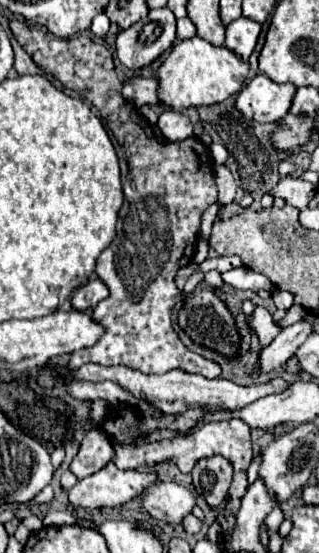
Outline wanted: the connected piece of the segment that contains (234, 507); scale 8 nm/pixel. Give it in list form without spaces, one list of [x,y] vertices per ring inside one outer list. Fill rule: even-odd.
[[[116,406],[114,410],[110,410],[110,414],[106,416],[106,420],[102,422],[102,430],[106,432],[106,436],[110,438],[110,444],[116,452],[114,456],[114,464],[122,470],[136,470],[136,468],[154,468],[160,462],[166,460],[176,460],[176,466],[180,468],[180,472],[192,472],[192,468],[196,466],[198,460],[202,460],[204,456],[224,456],[232,462],[233,481],[228,491],[228,499],[226,506],[222,508],[218,520],[224,526],[224,534],[230,534],[234,528],[234,516],[238,512],[240,506],[240,498],[246,492],[246,470],[252,462],[252,444],[250,444],[250,428],[242,422],[242,420],[222,420],[222,422],[208,422],[200,428],[196,428],[198,420],[206,414],[206,408],[190,408],[182,414],[164,414],[158,412],[156,416],[144,416],[140,412],[136,412],[134,408],[128,406]],[[166,428],[172,430],[174,436],[166,438],[166,440],[156,440],[156,442],[142,442],[146,436],[150,436],[152,432]],[[186,430],[194,430],[186,434]]]

